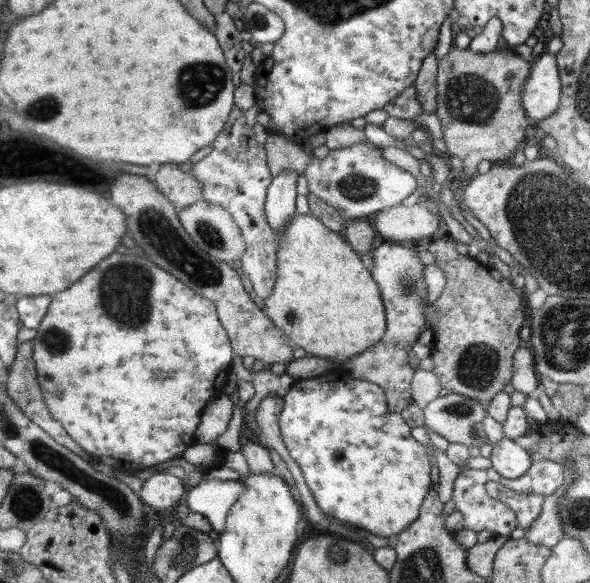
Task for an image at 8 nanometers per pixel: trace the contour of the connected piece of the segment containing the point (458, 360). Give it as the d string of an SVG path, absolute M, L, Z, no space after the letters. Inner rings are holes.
M436 240L429 245L427 251L437 257L435 265L442 269L447 277L441 296L433 303L439 320L438 325L433 328L435 337L430 356L435 367L433 372L439 378L442 387L449 392L460 393L487 405L510 382L513 375L513 356L515 350L520 347L519 329L525 320L519 289L509 280L493 278L489 274L489 266L483 259L473 260L467 254L459 254L453 241Z

